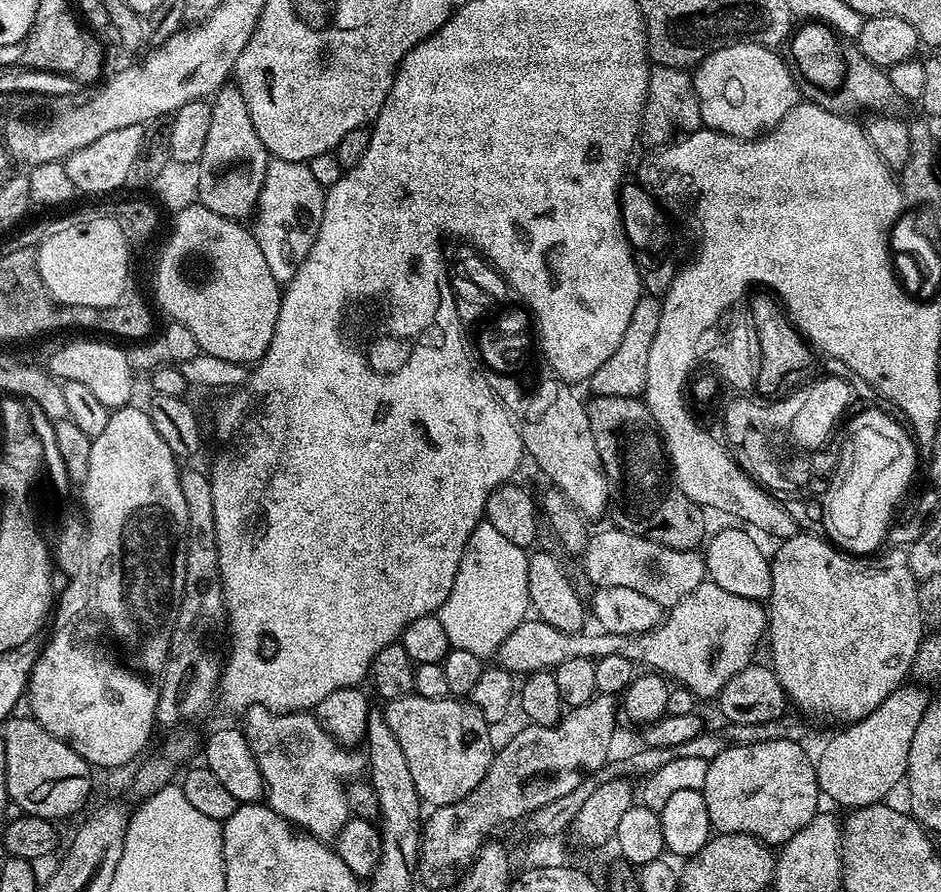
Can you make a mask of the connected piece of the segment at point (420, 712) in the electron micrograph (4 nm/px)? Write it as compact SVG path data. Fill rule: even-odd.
M413 694L406 698L389 700L382 709L386 723L394 732L398 746L402 748L402 754L405 755L406 766L409 767L410 778L414 780L417 794L425 805L456 806L454 804L459 800L466 799L472 791L477 791L481 787L483 779L487 777L487 772L490 770L494 747L492 748L492 736L488 733L491 732L490 726L474 705L460 698L435 700Z

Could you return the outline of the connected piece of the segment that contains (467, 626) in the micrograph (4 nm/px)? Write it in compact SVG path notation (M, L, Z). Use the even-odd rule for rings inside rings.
M481 522L470 534L462 550L462 562L458 562L458 574L454 586L439 610L440 621L446 629L448 643L458 650L467 650L469 654L478 654L481 658L495 657L502 642L529 615L528 602L528 557L525 549L514 546L499 530L494 530L486 522Z

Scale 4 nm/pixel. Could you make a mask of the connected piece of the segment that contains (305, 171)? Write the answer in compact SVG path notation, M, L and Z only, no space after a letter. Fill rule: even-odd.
M273 159L264 174L262 190L254 211L254 235L258 246L262 246L262 254L266 258L266 266L270 266L270 274L282 286L294 278L296 267L306 258L316 240L316 231L320 219L324 216L324 193L318 182L314 182L314 174L310 174L307 163L299 164L289 160Z

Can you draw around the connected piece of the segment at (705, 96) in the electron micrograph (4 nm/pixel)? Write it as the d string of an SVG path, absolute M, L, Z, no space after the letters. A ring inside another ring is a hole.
M737 42L729 44L727 48L720 48L717 52L711 52L706 59L701 60L694 72L701 125L711 128L713 132L737 136L739 140L755 140L757 136L776 128L801 99L791 67L783 59L780 61L776 54L773 49L766 48L759 42Z

